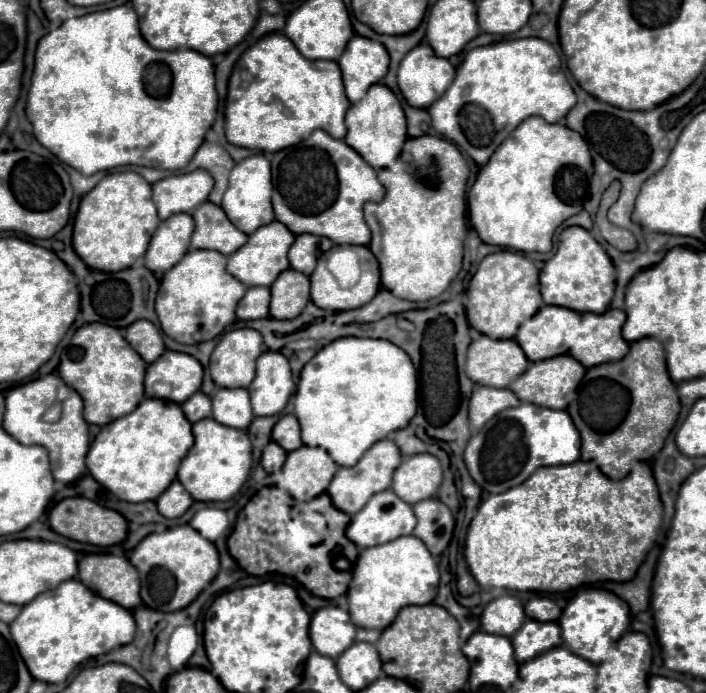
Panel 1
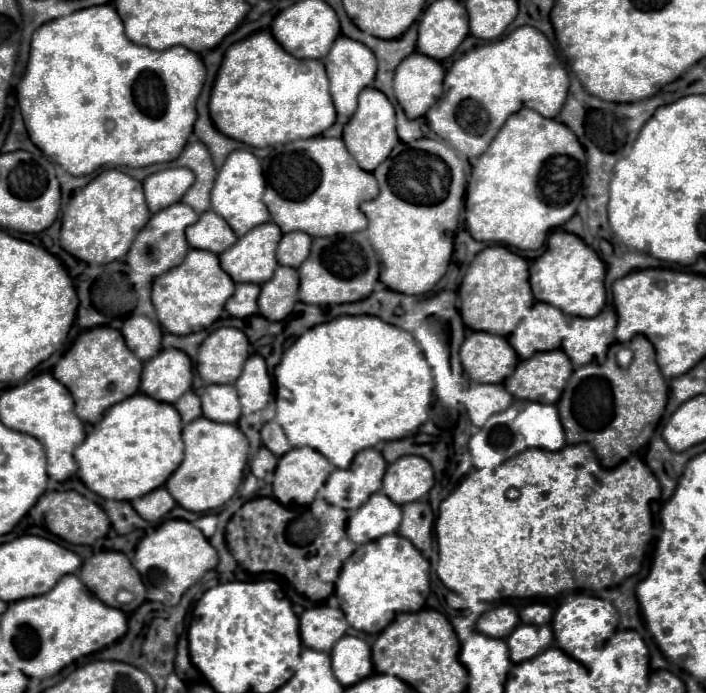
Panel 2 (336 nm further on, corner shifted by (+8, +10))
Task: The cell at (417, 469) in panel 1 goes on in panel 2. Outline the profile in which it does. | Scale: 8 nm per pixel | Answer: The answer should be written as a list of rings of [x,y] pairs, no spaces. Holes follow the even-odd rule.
[[[401,456],[387,466],[383,478],[383,492],[395,504],[421,500],[433,486],[433,468],[421,456]]]

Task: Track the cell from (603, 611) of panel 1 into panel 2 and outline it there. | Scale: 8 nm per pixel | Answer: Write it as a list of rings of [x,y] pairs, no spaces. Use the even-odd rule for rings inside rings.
[[[587,594],[565,596],[551,620],[551,628],[555,632],[557,646],[581,664],[587,664],[589,660],[593,660],[595,650],[599,650],[613,636],[617,624],[619,624],[619,614],[617,614],[615,606],[607,600],[587,596]]]

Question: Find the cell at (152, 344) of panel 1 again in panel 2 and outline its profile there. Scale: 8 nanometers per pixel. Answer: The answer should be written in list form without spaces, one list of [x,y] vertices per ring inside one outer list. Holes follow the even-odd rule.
[[[129,316],[121,326],[121,334],[139,360],[149,360],[161,348],[161,330],[147,316]]]

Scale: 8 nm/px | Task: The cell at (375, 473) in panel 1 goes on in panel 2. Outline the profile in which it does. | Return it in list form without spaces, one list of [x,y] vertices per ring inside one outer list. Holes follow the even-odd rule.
[[[375,448],[355,454],[349,468],[335,468],[329,482],[323,486],[323,498],[339,508],[353,510],[367,502],[367,498],[381,488],[387,462]]]

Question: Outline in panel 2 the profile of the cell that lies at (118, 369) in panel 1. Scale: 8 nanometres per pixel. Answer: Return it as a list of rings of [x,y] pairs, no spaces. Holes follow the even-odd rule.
[[[95,326],[75,338],[71,352],[59,360],[53,376],[63,382],[73,394],[75,414],[83,422],[95,424],[101,420],[103,412],[109,406],[133,396],[139,390],[141,368],[143,362],[125,346],[119,330],[113,330],[109,326]]]

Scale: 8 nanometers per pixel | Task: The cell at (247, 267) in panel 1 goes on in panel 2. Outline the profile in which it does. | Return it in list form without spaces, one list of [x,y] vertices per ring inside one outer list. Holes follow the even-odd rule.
[[[265,222],[253,228],[219,256],[221,268],[237,284],[267,282],[273,276],[273,270],[277,268],[275,248],[281,236],[283,236],[281,228],[273,222]]]

